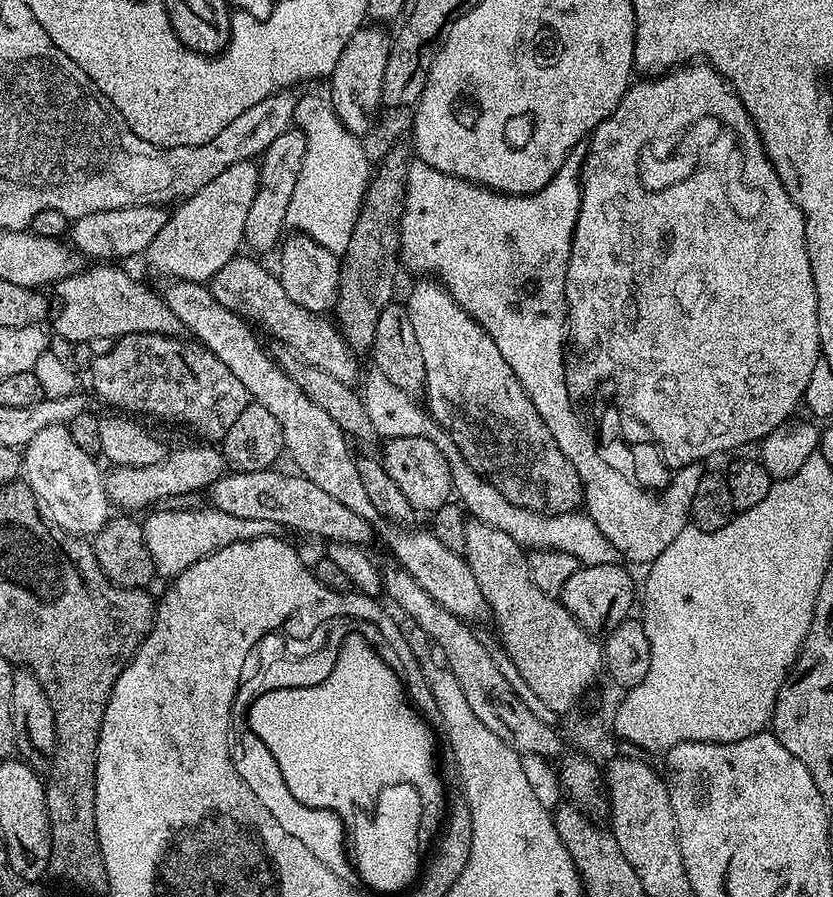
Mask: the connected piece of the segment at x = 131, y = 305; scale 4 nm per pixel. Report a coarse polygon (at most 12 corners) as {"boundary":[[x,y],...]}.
{"boundary":[[104,262],[55,285],[72,344],[176,336],[184,323]]}

